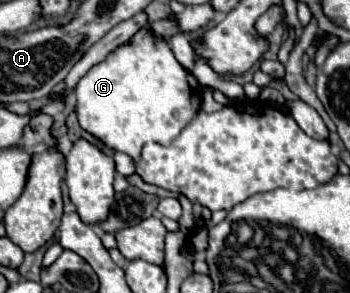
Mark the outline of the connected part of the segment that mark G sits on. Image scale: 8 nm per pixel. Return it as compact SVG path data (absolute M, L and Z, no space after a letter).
M141 28L129 42L113 50L101 64L93 66L75 86L77 96L77 118L83 130L99 138L107 148L129 154L135 162L141 158L141 148L145 142L173 144L181 130L193 120L201 108L201 84L187 72L169 50L167 42L153 36L147 28Z

